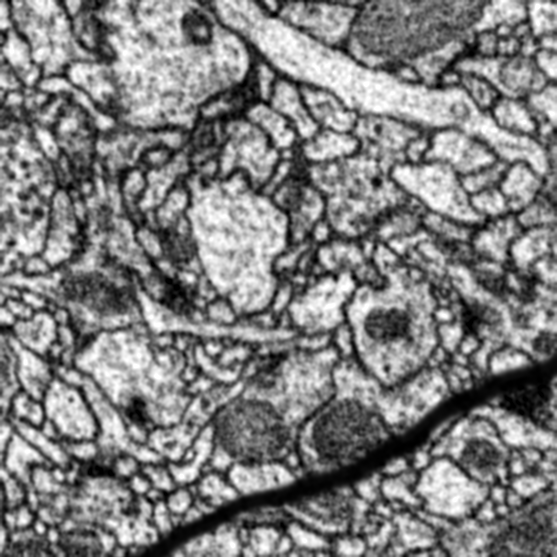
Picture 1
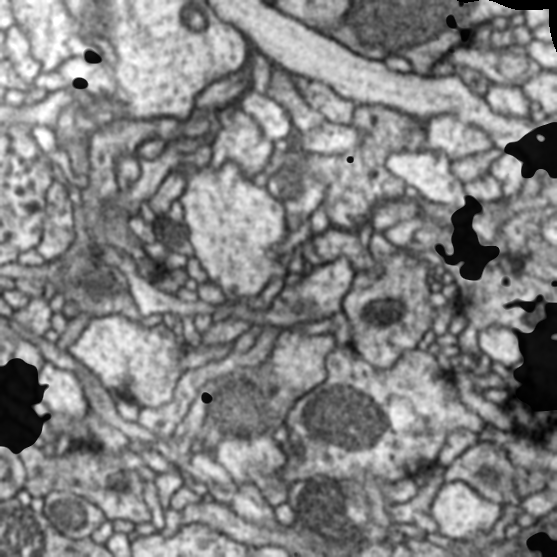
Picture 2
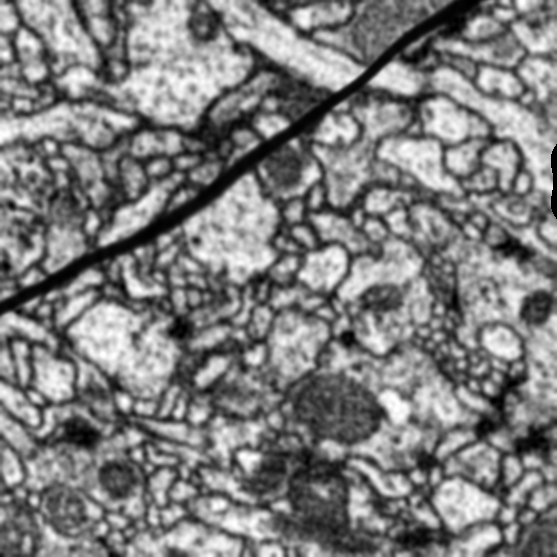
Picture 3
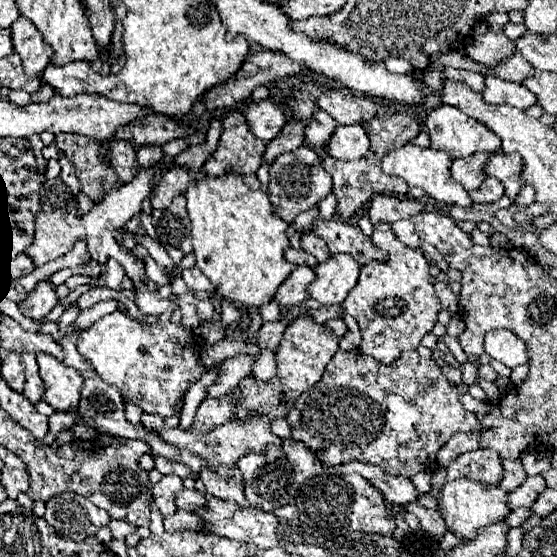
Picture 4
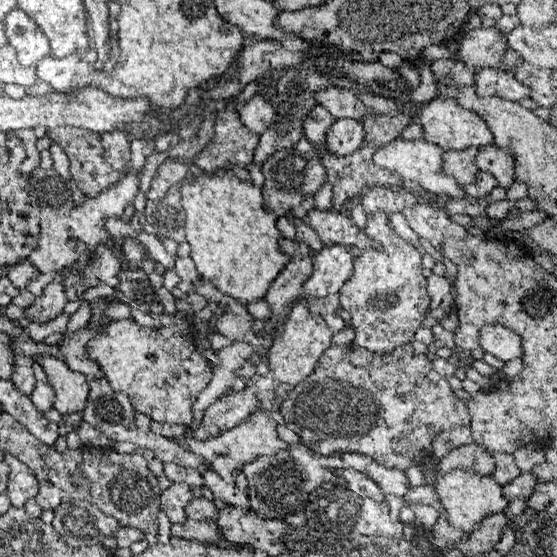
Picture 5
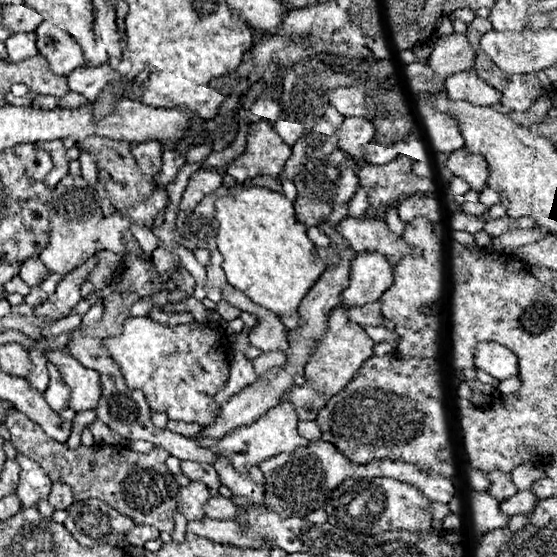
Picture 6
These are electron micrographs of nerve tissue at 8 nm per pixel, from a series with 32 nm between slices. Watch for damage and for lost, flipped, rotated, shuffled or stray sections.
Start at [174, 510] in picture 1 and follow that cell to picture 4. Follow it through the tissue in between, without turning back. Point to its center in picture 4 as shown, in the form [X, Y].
[164, 492]

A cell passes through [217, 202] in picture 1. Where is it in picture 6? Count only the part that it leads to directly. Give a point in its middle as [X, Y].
[270, 258]

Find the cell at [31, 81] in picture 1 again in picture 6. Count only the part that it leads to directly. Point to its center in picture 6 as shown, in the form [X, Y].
[54, 41]

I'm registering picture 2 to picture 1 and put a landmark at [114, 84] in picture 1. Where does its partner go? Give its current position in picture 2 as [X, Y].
[111, 79]

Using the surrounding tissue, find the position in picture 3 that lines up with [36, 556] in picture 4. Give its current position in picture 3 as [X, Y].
[33, 551]

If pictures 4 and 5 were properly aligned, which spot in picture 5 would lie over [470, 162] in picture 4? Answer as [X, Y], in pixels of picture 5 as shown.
[463, 155]

